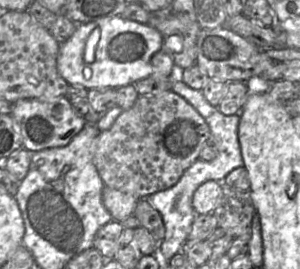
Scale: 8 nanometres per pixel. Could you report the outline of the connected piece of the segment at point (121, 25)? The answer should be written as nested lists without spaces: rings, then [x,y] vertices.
[[[121,16],[81,23],[70,38],[59,44],[59,74],[68,84],[81,84],[88,90],[118,88],[148,76],[169,76],[174,65],[159,31]]]

